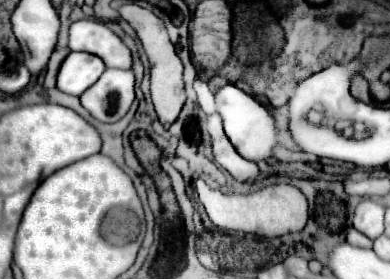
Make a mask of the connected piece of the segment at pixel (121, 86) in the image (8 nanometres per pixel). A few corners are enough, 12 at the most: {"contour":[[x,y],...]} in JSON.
{"contour":[[106,69],[80,95],[102,123],[120,121],[134,99],[134,75]]}

